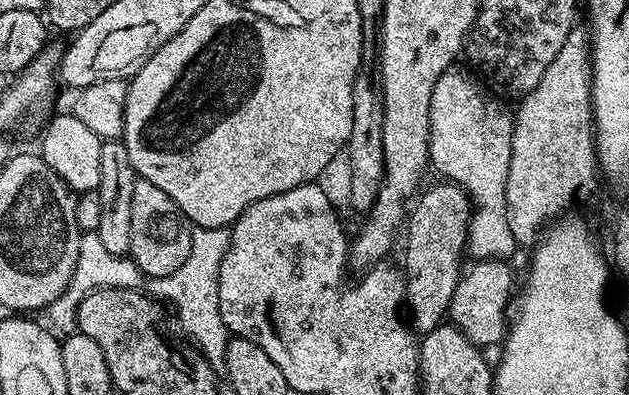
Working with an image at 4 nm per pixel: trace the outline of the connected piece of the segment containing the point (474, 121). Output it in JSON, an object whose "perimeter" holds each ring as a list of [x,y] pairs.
{"perimeter":[[[456,71],[443,72],[438,82],[434,82],[434,94],[430,96],[430,164],[444,175],[441,177],[445,181],[457,184],[468,195],[472,216],[468,219],[467,255],[472,255],[473,261],[503,260],[511,257],[511,252],[518,248],[506,222],[504,193],[506,174],[510,170],[514,116],[499,104],[501,101],[471,71]]]}

